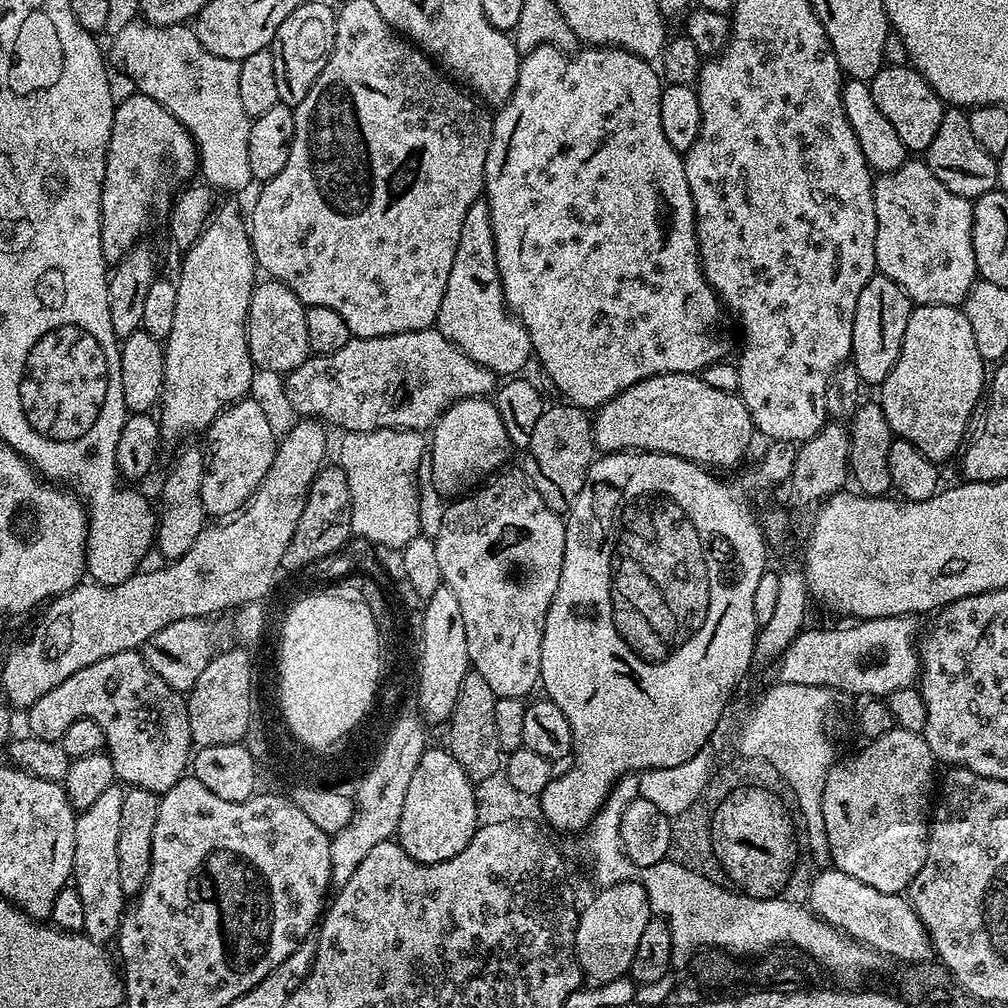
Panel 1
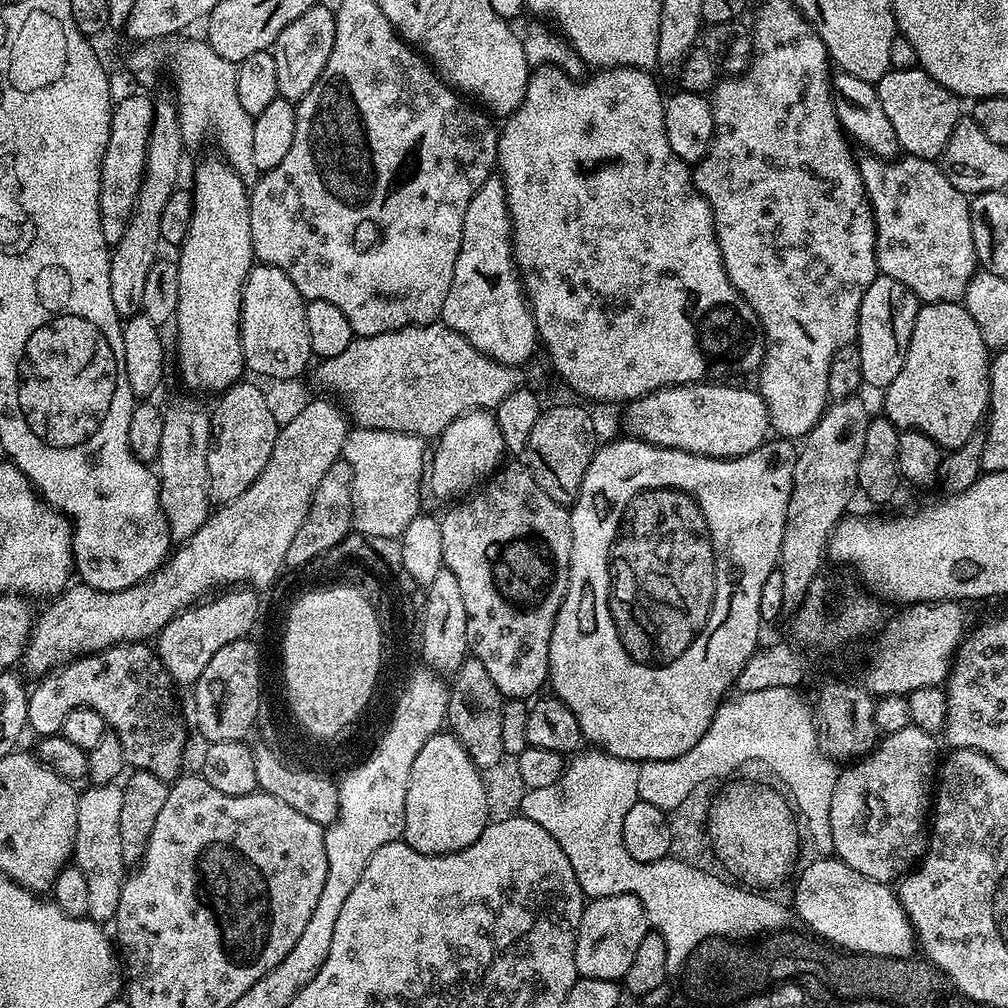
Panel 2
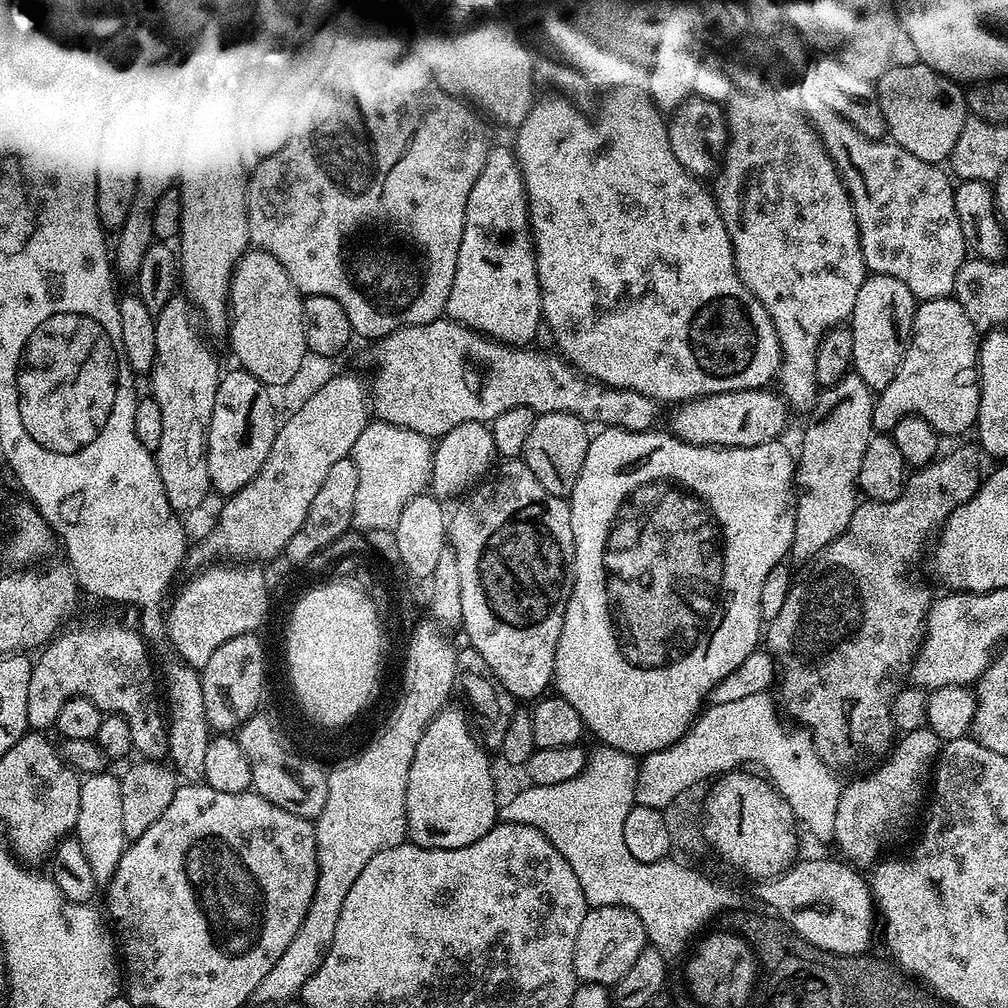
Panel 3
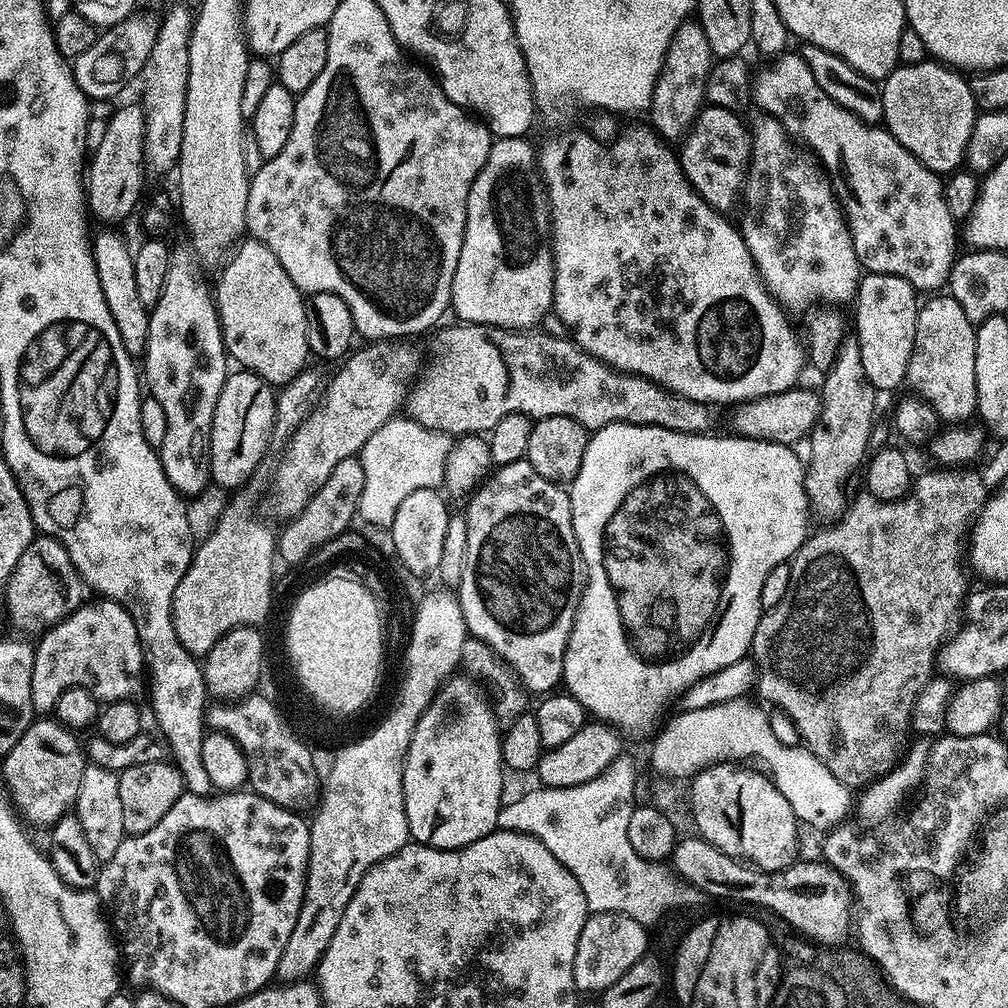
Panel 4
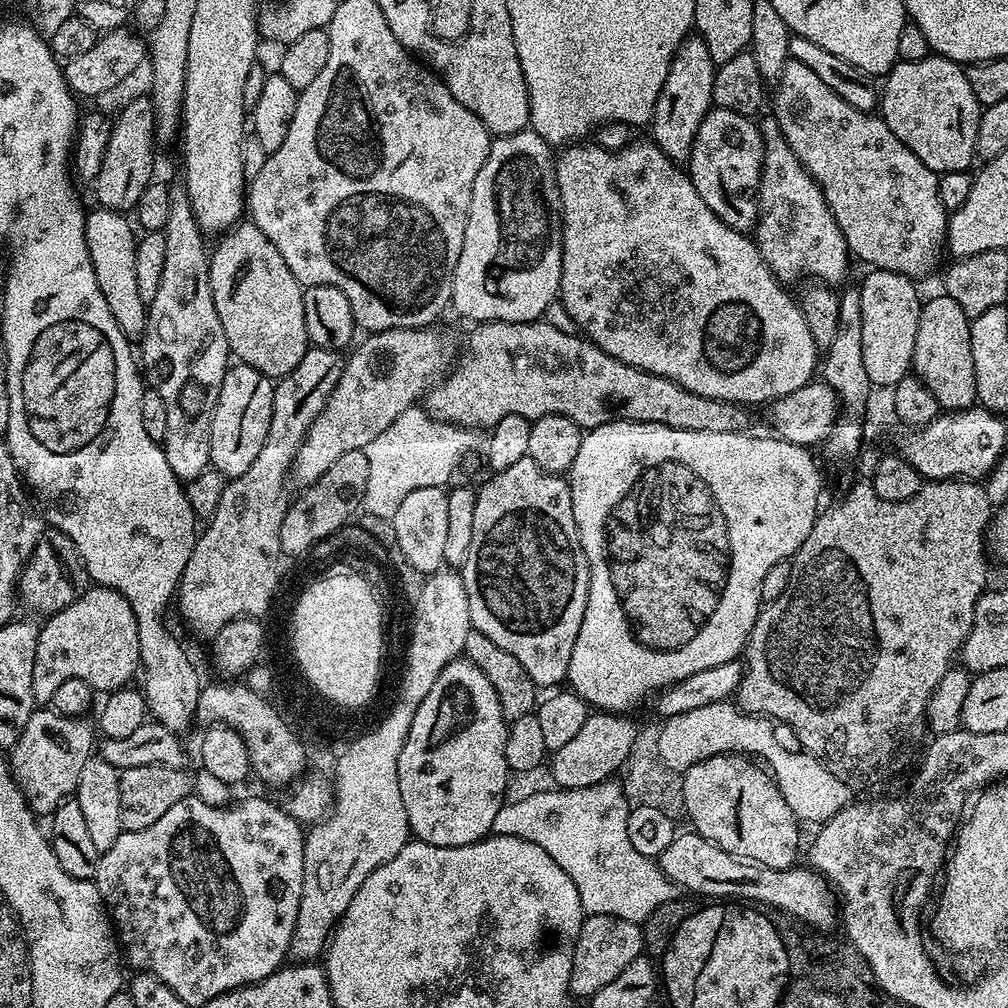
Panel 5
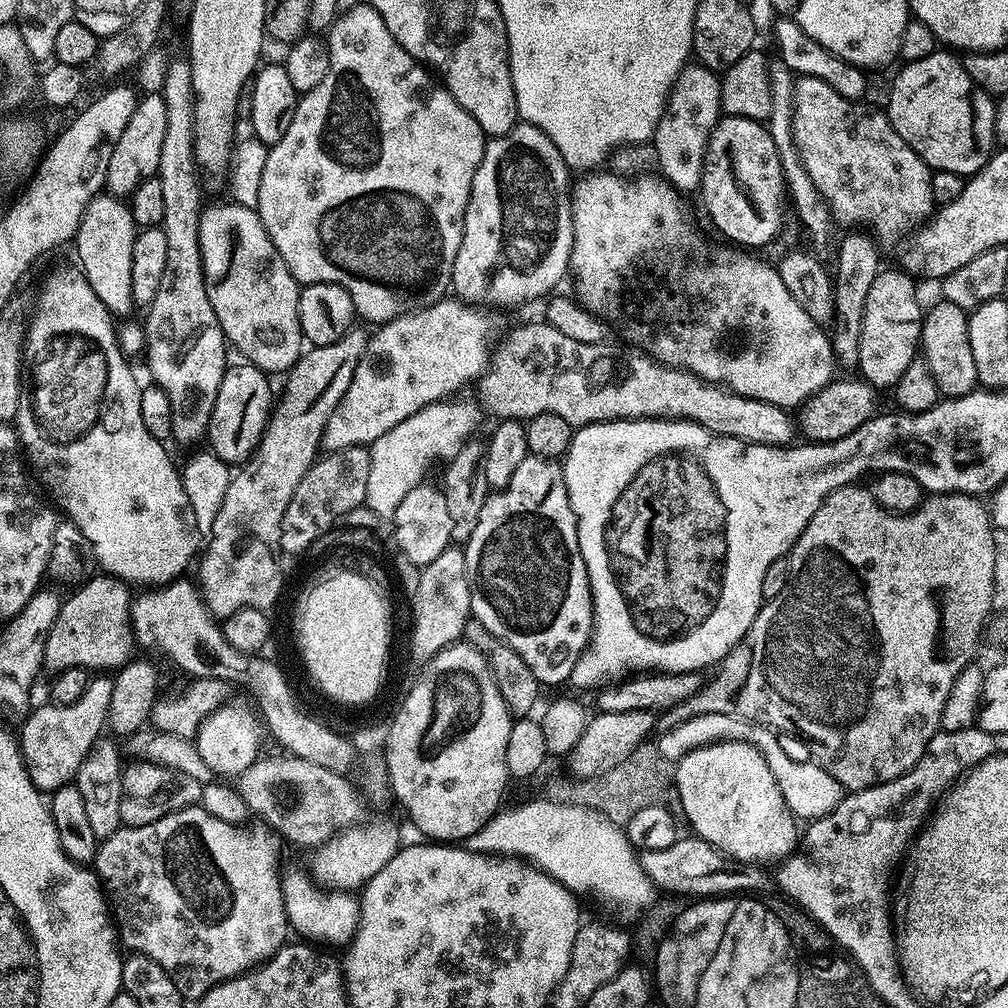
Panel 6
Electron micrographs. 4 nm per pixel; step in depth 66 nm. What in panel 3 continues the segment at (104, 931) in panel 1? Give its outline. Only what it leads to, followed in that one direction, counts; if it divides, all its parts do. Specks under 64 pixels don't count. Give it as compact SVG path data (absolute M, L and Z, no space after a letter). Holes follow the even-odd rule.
M105 770L81 779L74 838L82 846L86 859L90 862L90 870L94 873L97 885L107 886L126 847L122 830L122 786L117 773Z

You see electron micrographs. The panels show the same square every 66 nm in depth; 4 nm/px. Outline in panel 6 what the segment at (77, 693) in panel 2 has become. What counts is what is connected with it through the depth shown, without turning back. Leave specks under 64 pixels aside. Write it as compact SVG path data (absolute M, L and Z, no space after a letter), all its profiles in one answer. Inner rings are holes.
M96 574L84 581L75 589L69 600L65 599L58 610L58 618L54 618L54 626L50 626L50 634L44 647L44 668L55 674L67 668L86 668L99 670L108 674L120 669L133 659L134 637L132 634L132 602L134 599L129 585L116 576Z

